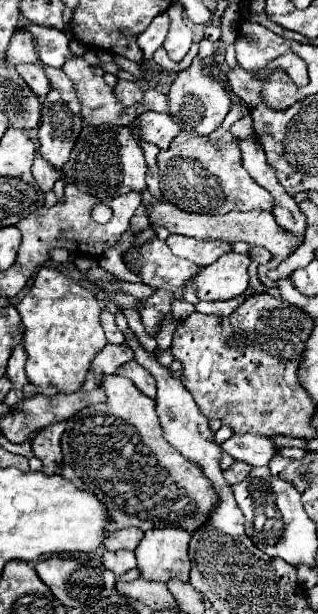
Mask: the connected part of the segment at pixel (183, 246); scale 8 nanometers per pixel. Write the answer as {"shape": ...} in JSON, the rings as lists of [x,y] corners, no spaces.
{"shape":[[[168,235],[166,245],[172,249],[172,253],[174,253],[176,257],[190,259],[190,261],[194,261],[198,267],[212,265],[212,263],[218,261],[224,253],[232,251],[232,245],[228,245],[228,243],[220,243],[220,241],[200,241],[200,239],[192,239],[192,237],[184,237],[184,235]]]}

